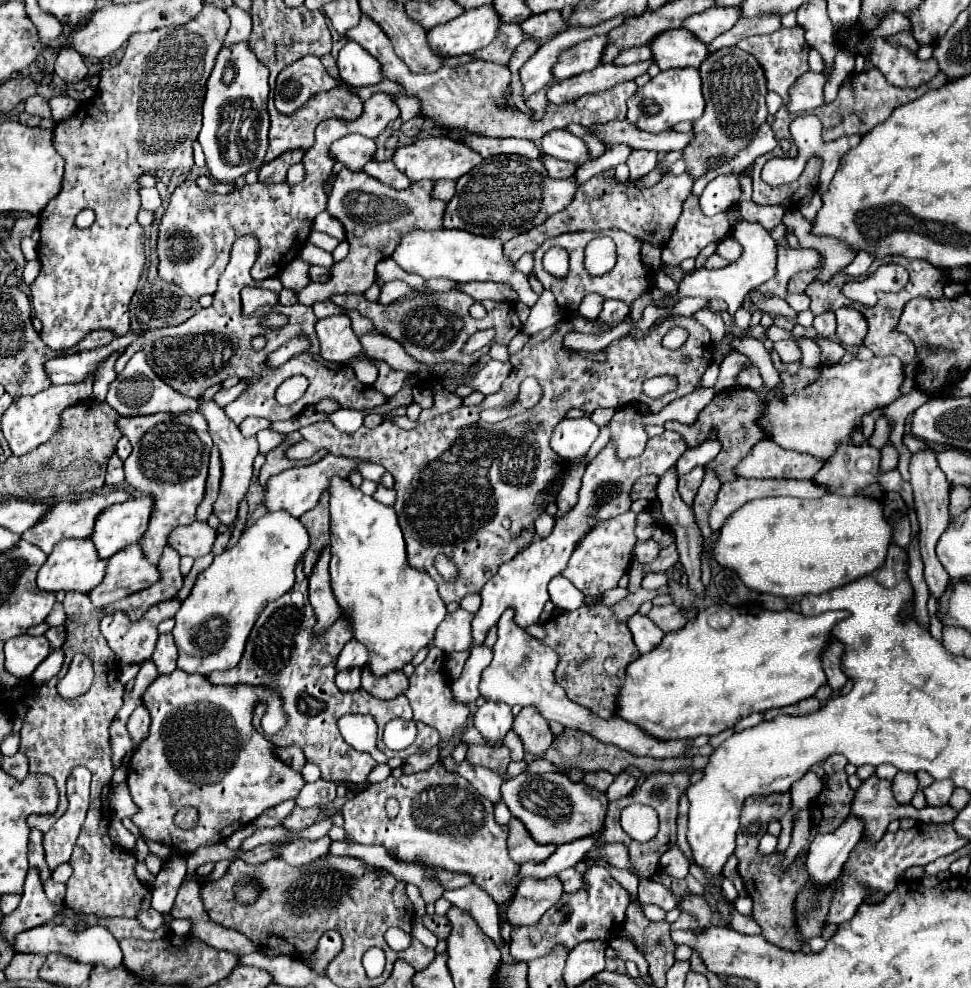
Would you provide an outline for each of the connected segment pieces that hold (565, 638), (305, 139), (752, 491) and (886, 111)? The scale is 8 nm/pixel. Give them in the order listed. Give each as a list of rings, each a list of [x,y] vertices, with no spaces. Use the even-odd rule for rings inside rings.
[[[669,587],[659,591],[639,589],[637,593],[627,595],[615,605],[597,605],[597,607],[579,607],[575,611],[563,611],[553,615],[543,625],[531,625],[525,629],[531,637],[549,645],[557,655],[559,663],[555,669],[555,683],[561,685],[567,697],[573,703],[579,703],[593,711],[601,719],[613,717],[613,697],[625,679],[625,669],[629,661],[639,657],[639,651],[633,643],[633,637],[627,629],[627,617],[631,617],[643,601],[653,599],[655,595],[667,595]]]
[[[337,87],[337,89],[333,89],[333,91],[317,93],[317,95],[313,95],[313,97],[311,97],[311,99],[309,99],[309,101],[307,101],[307,103],[305,103],[301,109],[297,109],[297,111],[295,111],[295,113],[291,113],[291,115],[283,115],[283,113],[279,113],[279,111],[275,109],[275,105],[273,105],[273,97],[270,99],[270,94],[267,107],[269,107],[267,110],[269,115],[271,115],[271,129],[269,129],[268,134],[269,149],[267,149],[267,157],[265,157],[265,161],[273,161],[273,159],[275,159],[275,157],[279,157],[281,153],[285,153],[285,151],[293,151],[293,149],[305,149],[305,151],[307,151],[307,149],[309,149],[309,145],[313,145],[313,141],[315,141],[315,129],[317,129],[317,125],[319,125],[321,121],[325,121],[325,119],[331,119],[331,117],[333,117],[333,119],[343,119],[343,121],[355,121],[355,119],[359,119],[359,117],[361,117],[361,113],[363,113],[363,101],[361,101],[361,99],[359,99],[359,97],[357,97],[357,95],[355,95],[355,93],[353,93],[349,87]]]
[[[741,479],[723,483],[717,501],[709,509],[709,527],[711,531],[719,531],[731,511],[739,509],[747,501],[763,499],[763,497],[799,497],[799,499],[819,499],[825,495],[825,489],[817,489],[813,481],[799,479]]]
[[[869,67],[865,73],[853,73],[849,75],[843,85],[839,87],[839,97],[831,103],[831,105],[825,105],[825,107],[819,107],[819,121],[825,129],[825,141],[835,141],[837,137],[841,135],[865,135],[869,133],[875,125],[883,123],[889,119],[889,115],[905,105],[905,103],[911,103],[915,99],[919,99],[921,95],[933,91],[933,89],[941,89],[941,85],[945,85],[945,75],[943,73],[937,73],[933,77],[933,81],[917,87],[917,89],[907,89],[907,87],[895,87],[895,85],[889,85],[883,77],[883,73],[875,67]]]

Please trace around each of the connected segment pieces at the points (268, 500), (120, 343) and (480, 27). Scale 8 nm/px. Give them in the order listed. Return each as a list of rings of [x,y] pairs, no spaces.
[[[325,455],[319,463],[307,465],[307,467],[293,467],[283,473],[277,473],[269,477],[265,489],[263,489],[263,505],[267,511],[287,511],[293,517],[301,517],[309,509],[313,509],[321,497],[321,493],[327,489],[327,483],[333,475],[349,477],[349,471],[357,467],[357,461],[351,461],[347,457],[335,457],[335,455]]]
[[[129,331],[122,337],[115,338],[110,344],[91,351],[81,351],[73,355],[61,355],[53,361],[45,363],[45,371],[49,373],[53,383],[83,383],[98,363],[114,351],[122,352],[137,340],[144,331]]]
[[[483,5],[481,9],[465,11],[459,17],[433,27],[433,31],[427,33],[427,43],[441,57],[469,55],[487,47],[497,35],[499,25],[493,5]]]

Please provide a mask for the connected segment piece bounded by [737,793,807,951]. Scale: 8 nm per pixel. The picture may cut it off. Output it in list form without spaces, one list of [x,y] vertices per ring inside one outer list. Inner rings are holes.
[[[773,793],[767,797],[749,797],[745,803],[745,809],[741,813],[741,829],[737,833],[737,871],[745,883],[745,889],[749,897],[753,899],[753,917],[763,929],[763,937],[787,951],[801,951],[801,941],[799,941],[799,927],[797,927],[797,917],[795,917],[795,899],[797,893],[803,889],[807,883],[807,873],[805,867],[797,869],[793,863],[791,869],[785,873],[781,869],[783,863],[783,853],[773,853],[769,857],[763,857],[757,851],[759,839],[767,833],[767,825],[771,819],[781,819],[787,811],[791,809],[791,793]]]

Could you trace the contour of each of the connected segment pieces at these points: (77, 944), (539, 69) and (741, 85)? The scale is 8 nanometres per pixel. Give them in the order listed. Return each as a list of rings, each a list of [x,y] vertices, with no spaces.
[[[45,923],[45,925],[39,925],[37,929],[29,929],[29,931],[21,933],[21,935],[17,935],[15,951],[19,951],[19,953],[39,953],[39,955],[61,953],[65,957],[71,957],[71,959],[79,961],[79,963],[103,965],[105,969],[115,969],[121,963],[121,957],[123,957],[117,939],[101,925],[89,927],[85,931],[71,931],[65,925]]]
[[[615,17],[613,21],[605,21],[603,25],[595,25],[589,29],[575,27],[575,29],[567,29],[563,33],[557,33],[557,37],[553,37],[543,47],[539,47],[529,57],[529,61],[525,61],[523,67],[519,69],[519,77],[521,77],[521,85],[523,85],[523,99],[537,93],[539,89],[543,89],[553,79],[551,67],[553,67],[553,61],[557,61],[557,53],[561,49],[567,49],[569,45],[575,45],[577,41],[589,39],[593,35],[605,35],[621,23],[623,23],[623,17]]]
[[[725,47],[709,55],[701,63],[699,71],[703,79],[705,113],[693,123],[695,135],[683,151],[685,171],[693,177],[693,181],[703,177],[715,161],[719,165],[729,163],[753,141],[757,129],[767,119],[767,79],[763,67],[753,55],[741,51],[739,47]]]

